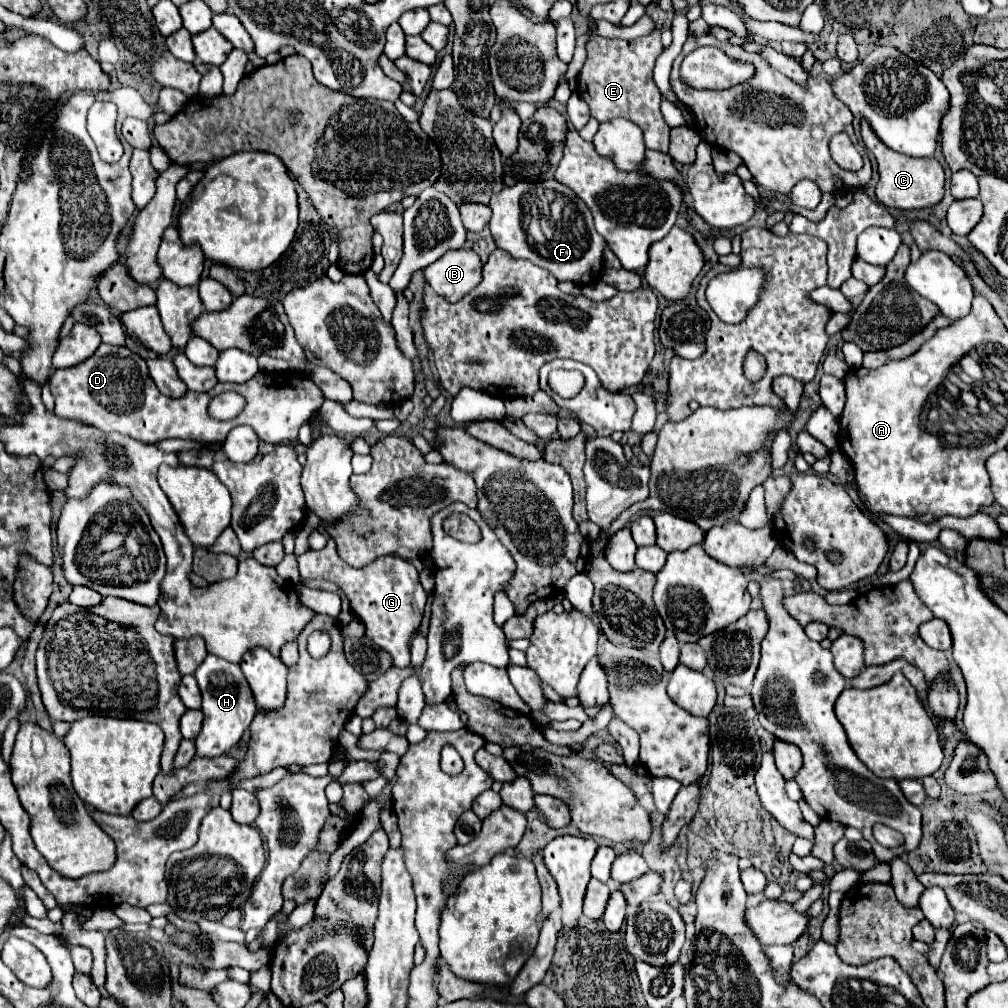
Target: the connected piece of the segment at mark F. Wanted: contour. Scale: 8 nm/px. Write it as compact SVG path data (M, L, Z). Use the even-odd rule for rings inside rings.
M539 180L539 182L517 182L515 186L505 186L499 194L491 198L491 234L497 244L497 248L509 252L513 258L529 260L545 270L549 270L559 282L575 282L575 284L591 284L601 276L603 270L603 250L605 240L593 226L593 216L583 200L577 198L577 194L557 180Z

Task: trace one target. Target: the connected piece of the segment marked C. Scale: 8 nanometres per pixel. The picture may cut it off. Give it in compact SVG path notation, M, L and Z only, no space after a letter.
M861 120L861 138L877 160L879 182L875 188L875 196L883 206L913 210L913 208L927 208L927 206L941 202L943 188L945 188L945 176L943 176L941 164L935 158L913 158L913 156L893 152L889 146L885 146L877 138L877 134L873 132L867 120Z

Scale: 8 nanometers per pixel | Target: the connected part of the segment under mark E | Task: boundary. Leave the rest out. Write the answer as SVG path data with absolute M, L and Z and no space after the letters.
M659 30L635 40L609 40L593 34L587 40L587 60L579 72L577 90L579 96L589 104L591 116L600 120L600 123L618 117L627 118L642 129L647 149L667 153L669 126L659 112L661 92L653 80L653 66L661 52L663 44Z

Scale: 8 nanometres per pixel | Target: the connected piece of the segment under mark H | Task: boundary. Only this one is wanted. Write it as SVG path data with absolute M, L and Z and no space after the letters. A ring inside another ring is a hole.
M207 656L203 664L197 668L195 678L201 688L203 696L203 728L201 734L195 740L195 758L217 758L227 754L243 736L243 732L253 722L257 708L251 694L251 688L239 668L239 664L231 664L227 660L221 660L217 656Z

